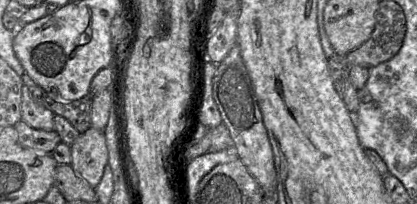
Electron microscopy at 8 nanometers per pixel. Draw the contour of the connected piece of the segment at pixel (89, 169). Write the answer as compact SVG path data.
M90 127L80 134L70 147L72 168L91 187L96 188L108 165L108 148L104 131Z

